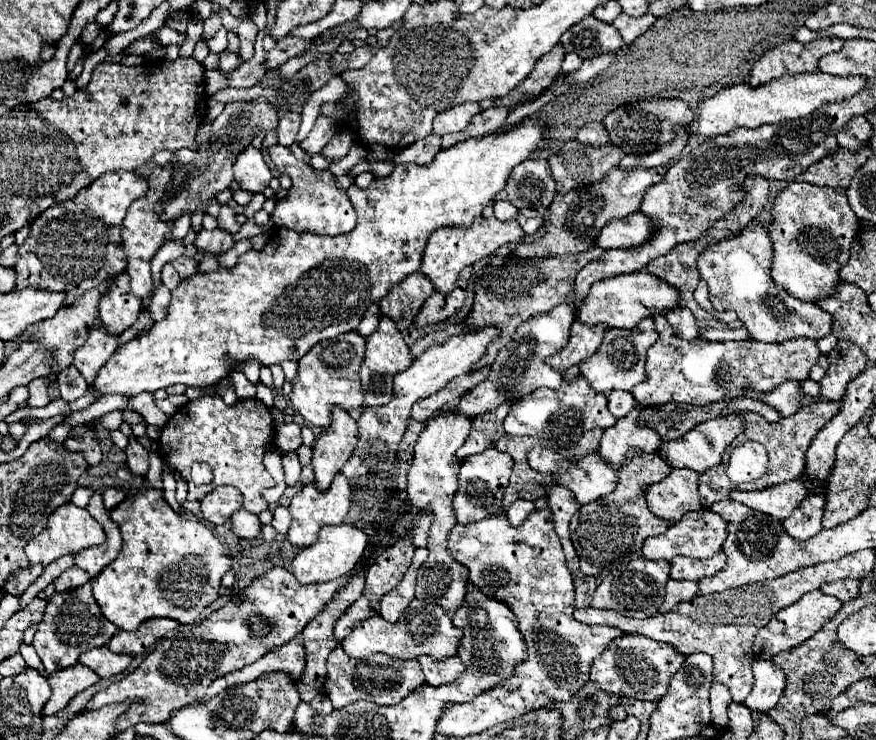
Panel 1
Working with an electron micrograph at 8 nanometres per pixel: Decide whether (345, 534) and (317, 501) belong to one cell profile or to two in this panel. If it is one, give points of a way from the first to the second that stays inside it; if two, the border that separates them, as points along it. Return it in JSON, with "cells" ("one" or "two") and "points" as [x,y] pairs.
{"cells":"two","points":[[301,548],[308,547],[309,545],[312,545],[315,541],[317,541],[319,531],[325,525],[339,525],[339,523],[344,522]]}

